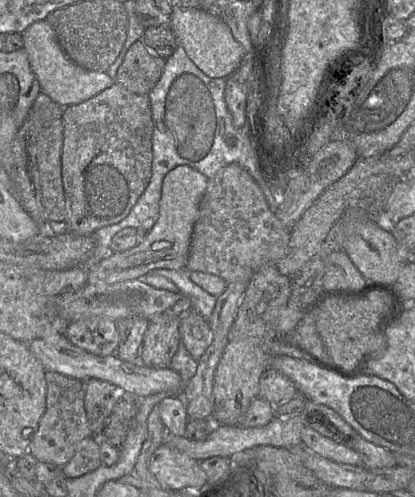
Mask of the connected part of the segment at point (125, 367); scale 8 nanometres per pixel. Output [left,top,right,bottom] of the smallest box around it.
[26,334,185,396]

